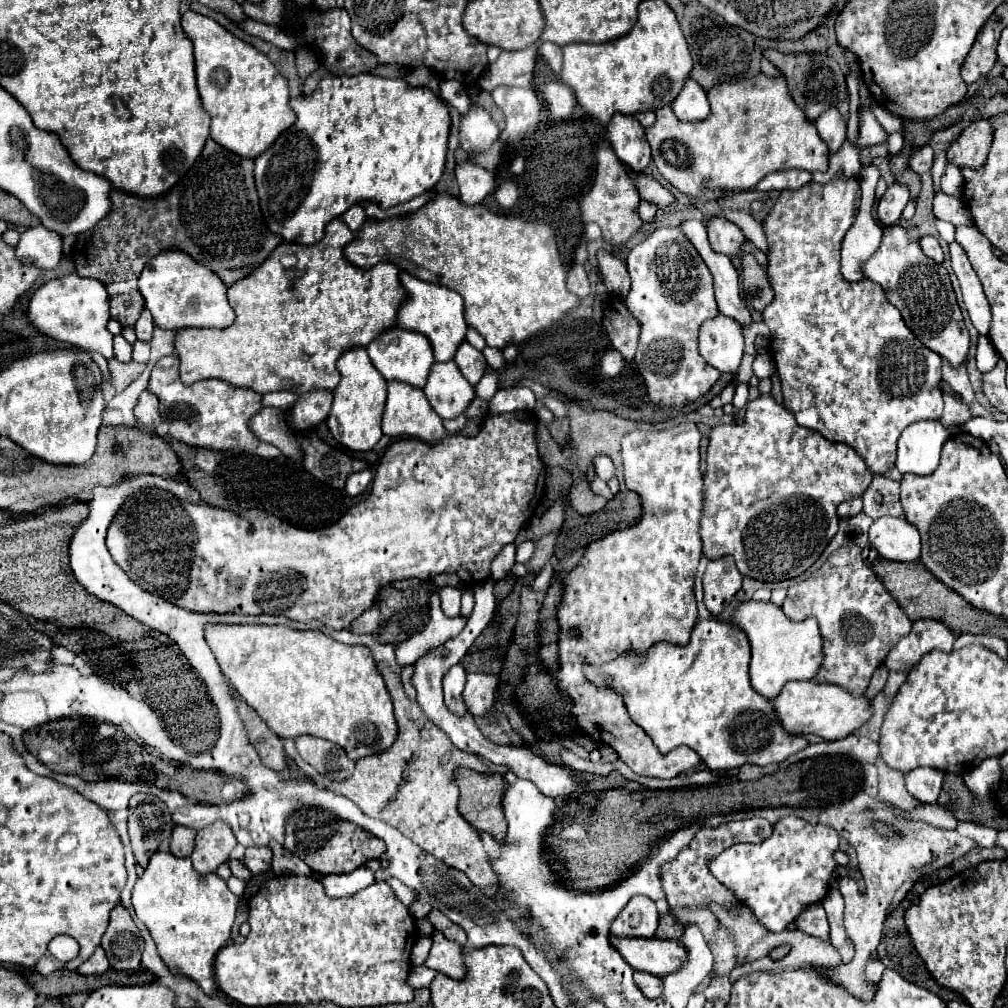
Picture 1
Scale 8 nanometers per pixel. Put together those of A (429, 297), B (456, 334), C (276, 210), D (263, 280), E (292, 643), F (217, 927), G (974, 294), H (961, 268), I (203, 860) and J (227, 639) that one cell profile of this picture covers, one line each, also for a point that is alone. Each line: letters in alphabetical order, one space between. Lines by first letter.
A B
C
D
E J
F
G H
I

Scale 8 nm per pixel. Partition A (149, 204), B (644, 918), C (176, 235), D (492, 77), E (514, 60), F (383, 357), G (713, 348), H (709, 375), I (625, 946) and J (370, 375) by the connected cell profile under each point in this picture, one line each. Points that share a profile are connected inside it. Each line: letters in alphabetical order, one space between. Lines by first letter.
A C
B
D E
F
G
H
I
J

